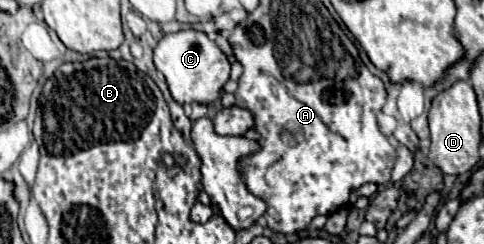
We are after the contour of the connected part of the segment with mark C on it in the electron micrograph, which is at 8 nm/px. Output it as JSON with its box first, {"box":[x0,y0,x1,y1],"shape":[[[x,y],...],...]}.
{"box":[153,31,229,103],"shape":[[[177,31],[161,37],[161,41],[155,47],[153,63],[157,71],[161,71],[167,79],[169,91],[175,101],[183,103],[211,103],[221,95],[223,85],[229,79],[229,61],[225,53],[201,31]]]}

